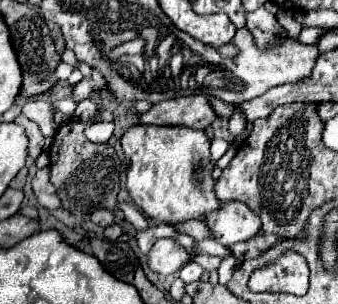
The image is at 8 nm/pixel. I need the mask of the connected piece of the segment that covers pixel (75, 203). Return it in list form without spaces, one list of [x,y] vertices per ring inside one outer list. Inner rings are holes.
[[[71,118],[55,132],[53,144],[49,150],[51,182],[57,188],[63,208],[69,212],[91,214],[97,208],[115,210],[117,194],[119,194],[121,160],[111,144],[89,142],[83,134],[87,126],[91,126],[91,122],[81,122],[77,118]]]

